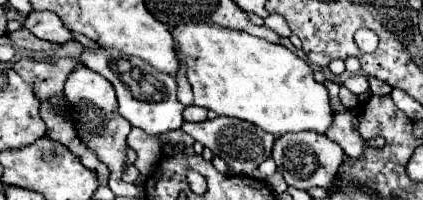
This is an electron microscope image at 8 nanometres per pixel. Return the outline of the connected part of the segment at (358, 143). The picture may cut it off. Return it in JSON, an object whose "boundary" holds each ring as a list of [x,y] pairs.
{"boundary":[[[349,110],[335,112],[335,122],[325,132],[325,136],[337,142],[349,158],[359,158],[363,154],[363,148],[367,146],[367,142],[357,132],[357,116]]]}

